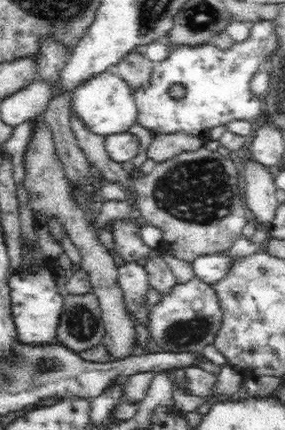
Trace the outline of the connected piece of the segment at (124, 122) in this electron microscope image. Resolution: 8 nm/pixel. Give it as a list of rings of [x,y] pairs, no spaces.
[[[104,71],[100,74],[90,77],[83,83],[80,83],[71,94],[71,111],[79,123],[82,124],[90,133],[102,137],[109,136],[110,134],[118,134],[118,132],[128,132],[128,129],[137,124],[137,106],[132,94],[133,89],[122,78]]]

